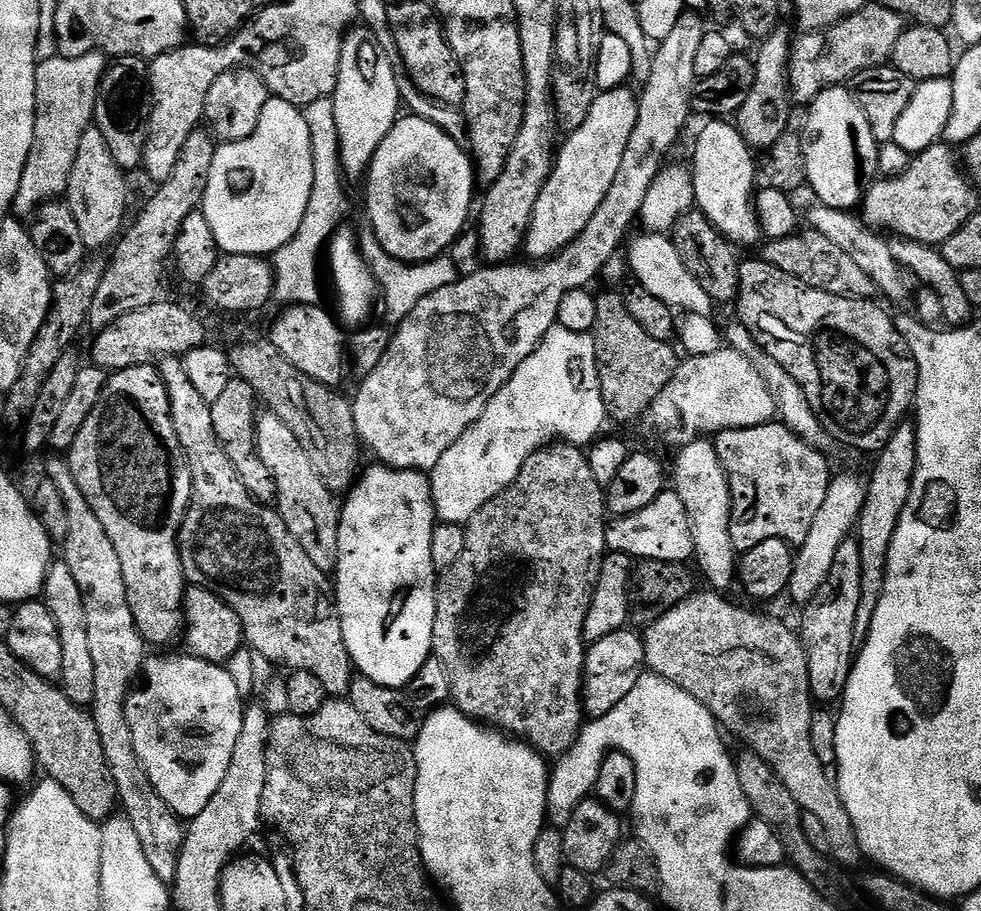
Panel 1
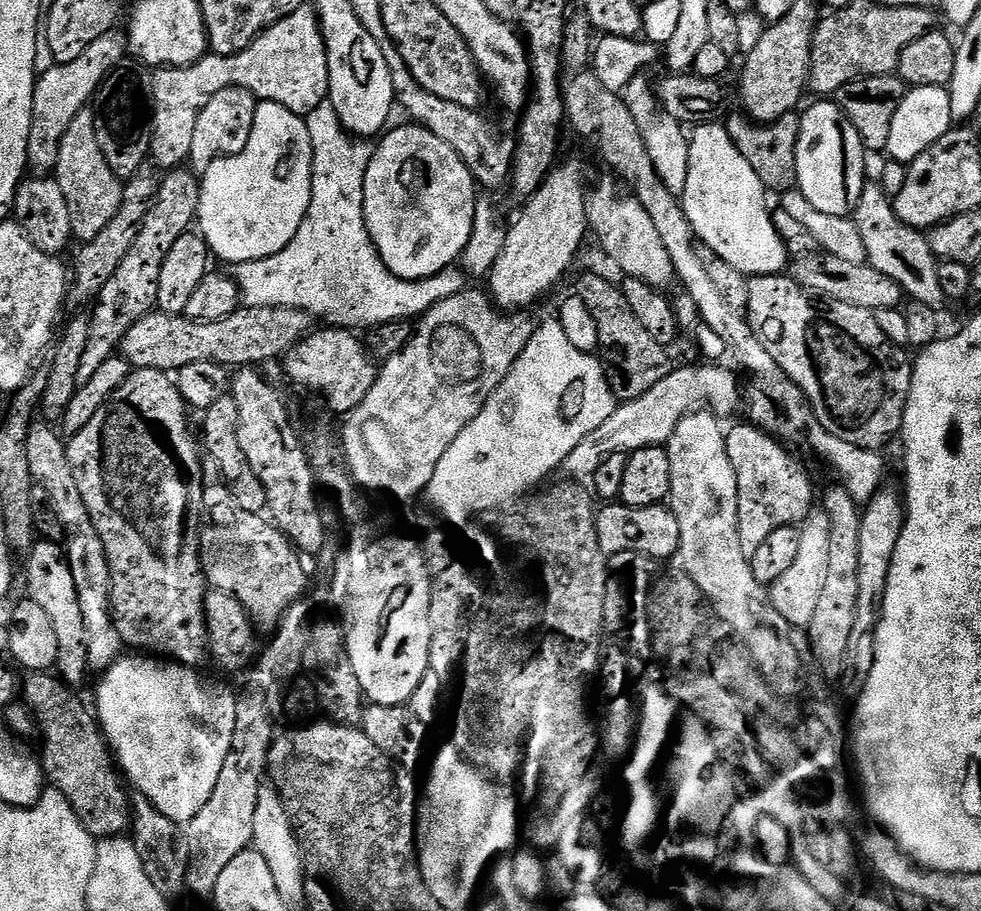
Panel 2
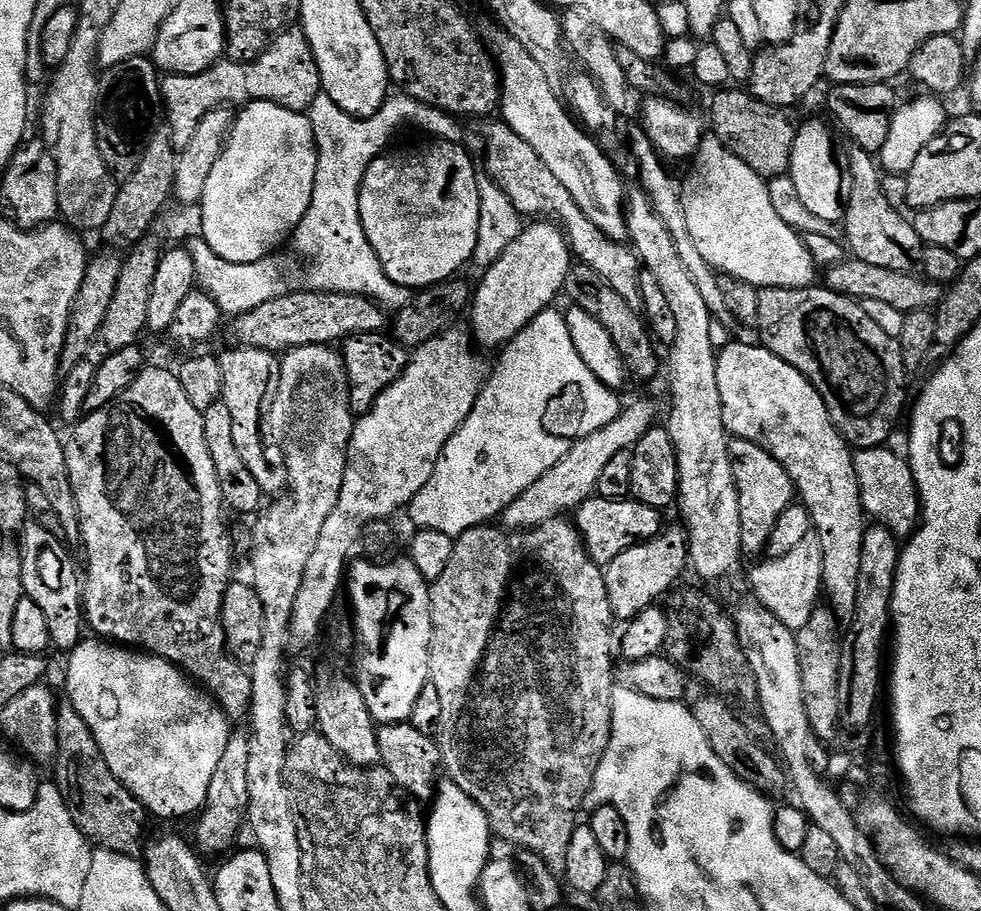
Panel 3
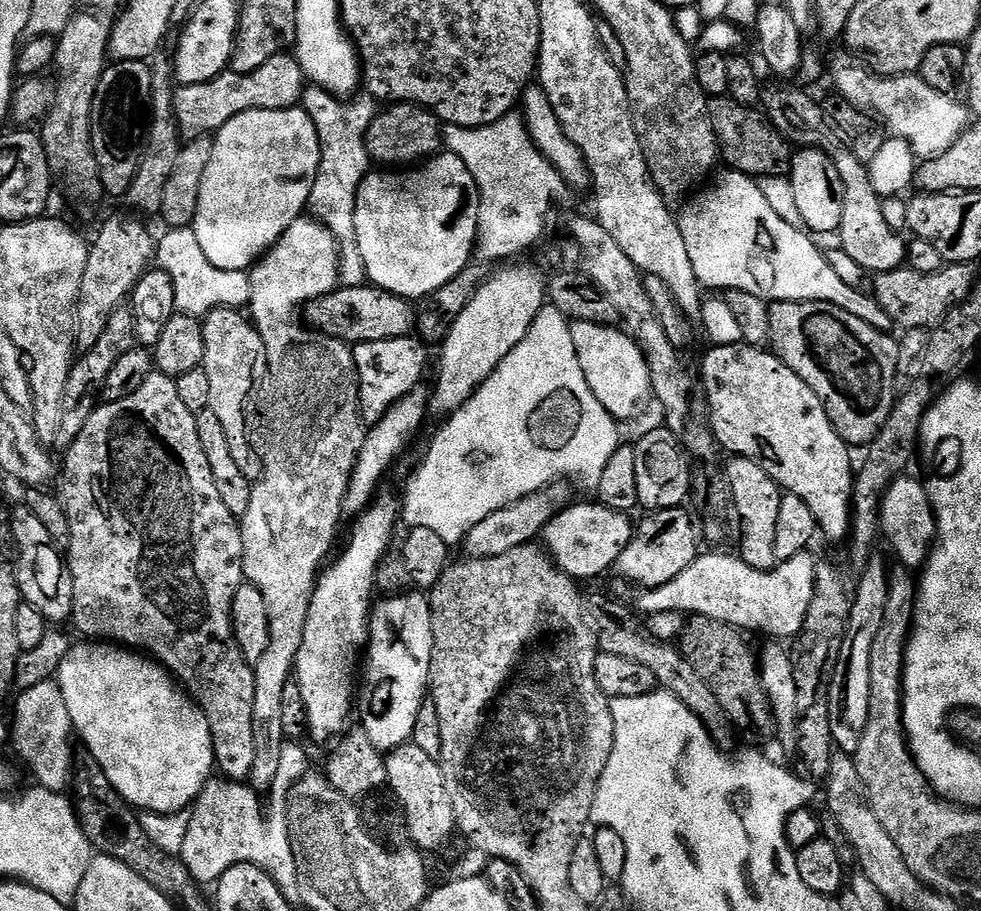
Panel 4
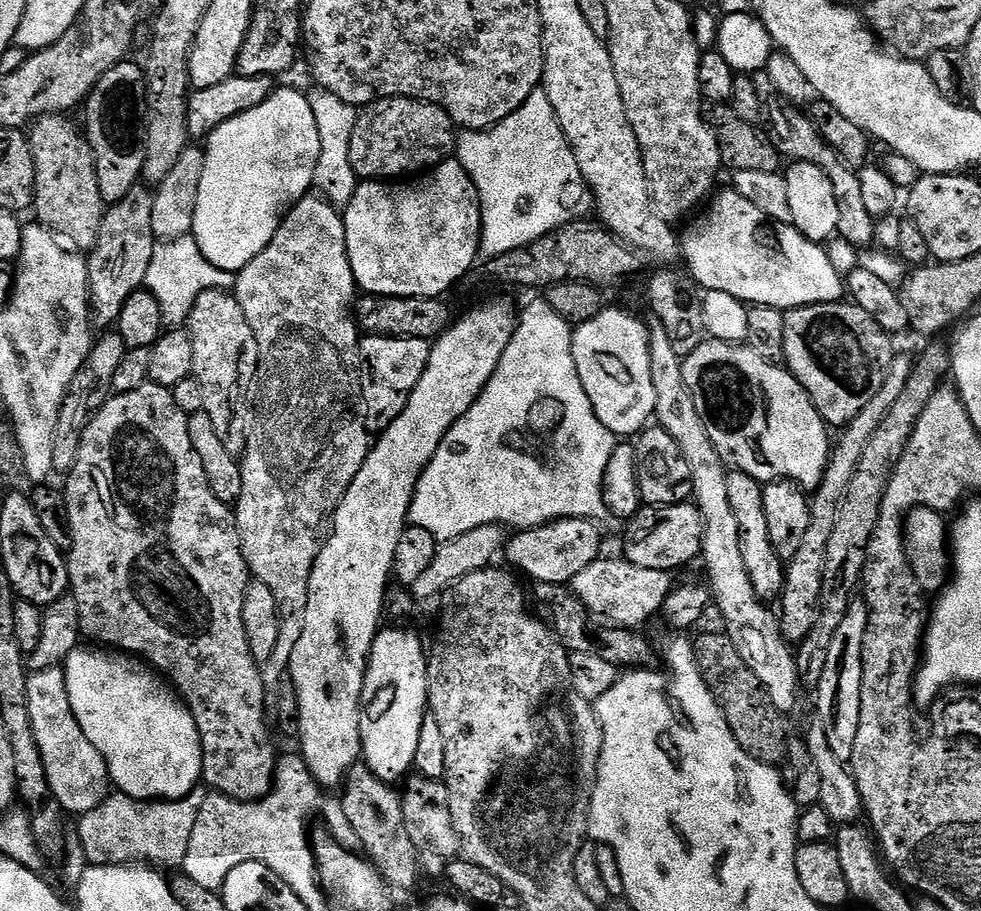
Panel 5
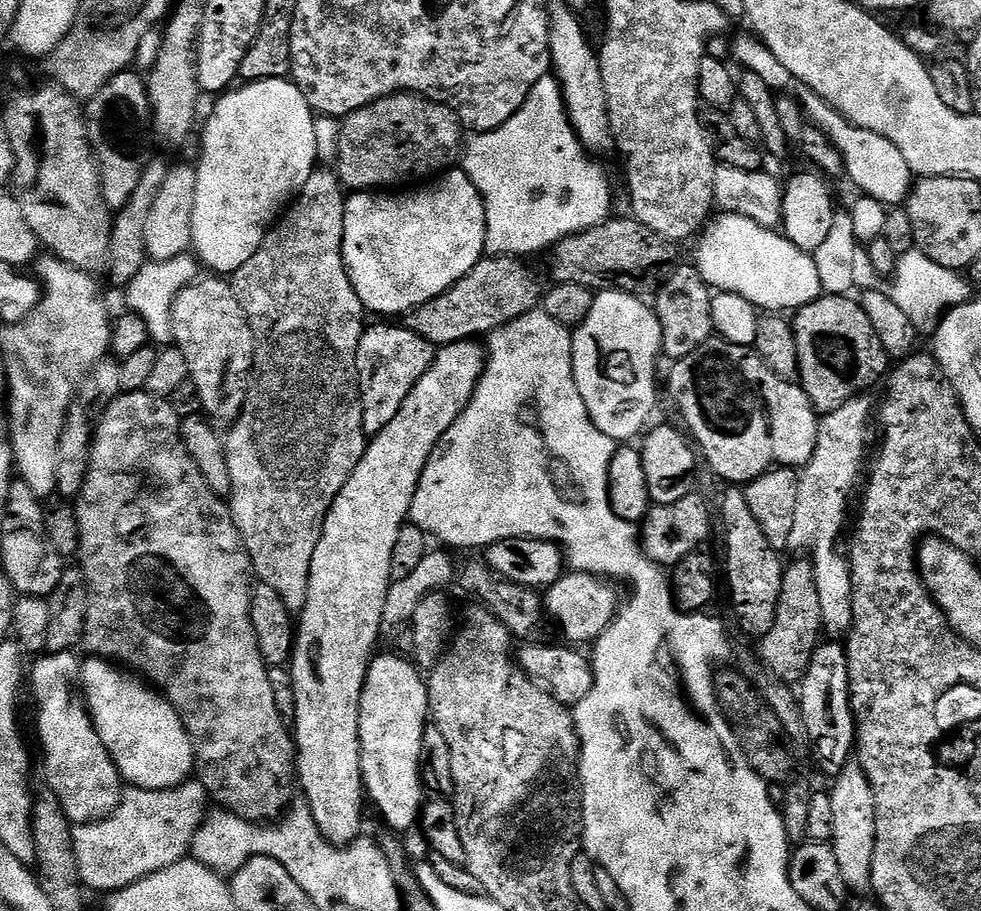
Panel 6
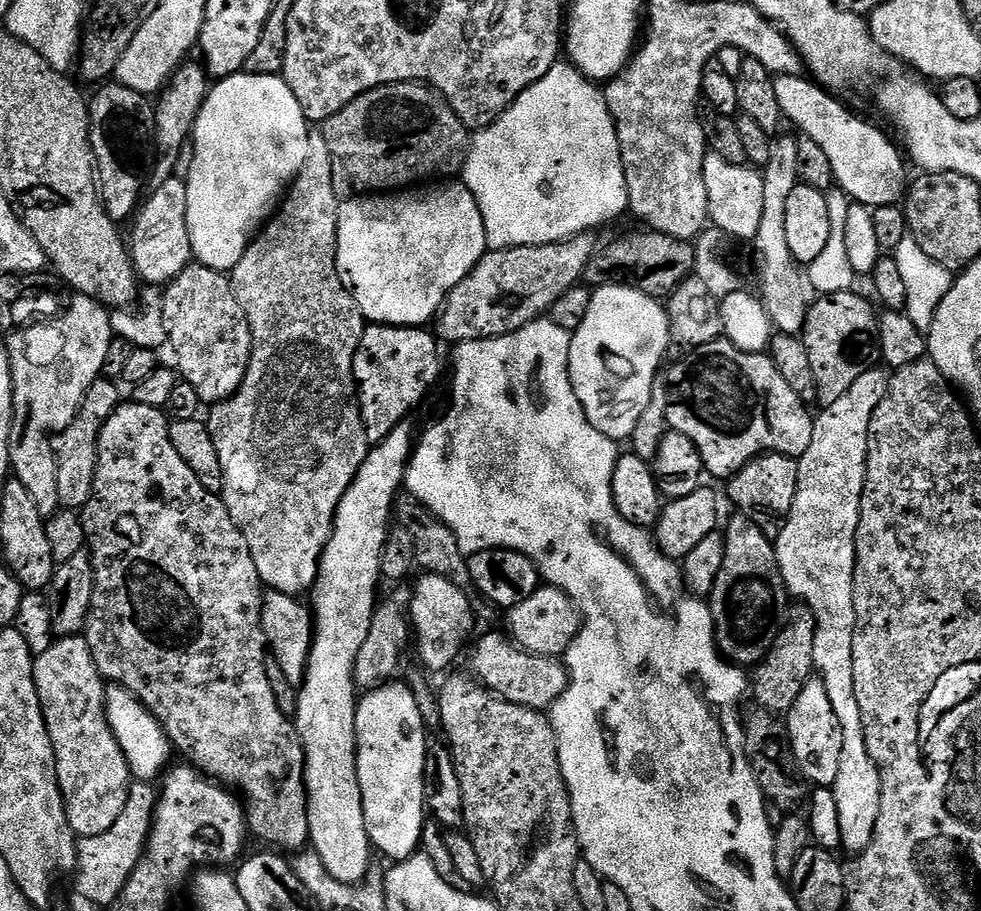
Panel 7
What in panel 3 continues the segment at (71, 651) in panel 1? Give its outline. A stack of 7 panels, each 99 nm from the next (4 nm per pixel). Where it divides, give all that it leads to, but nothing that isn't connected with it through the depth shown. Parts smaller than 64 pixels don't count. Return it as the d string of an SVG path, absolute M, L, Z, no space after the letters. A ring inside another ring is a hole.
M34 522L25 524L18 537L22 554L22 586L27 599L38 602L39 609L50 625L52 648L61 648L64 654L80 645L86 636L86 621L82 603L82 576L78 564L72 561L70 553L64 549L65 541L61 537L50 534L50 530L42 530Z

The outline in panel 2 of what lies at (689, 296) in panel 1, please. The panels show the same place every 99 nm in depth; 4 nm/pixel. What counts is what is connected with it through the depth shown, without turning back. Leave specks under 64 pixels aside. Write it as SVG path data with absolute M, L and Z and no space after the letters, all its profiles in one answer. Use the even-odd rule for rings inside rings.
M600 180L596 189L588 192L588 226L600 239L604 252L621 268L624 276L633 276L650 286L664 290L667 284L677 279L676 270L662 244L658 230L654 230L654 221L650 214L631 194L620 196L616 189L617 181Z

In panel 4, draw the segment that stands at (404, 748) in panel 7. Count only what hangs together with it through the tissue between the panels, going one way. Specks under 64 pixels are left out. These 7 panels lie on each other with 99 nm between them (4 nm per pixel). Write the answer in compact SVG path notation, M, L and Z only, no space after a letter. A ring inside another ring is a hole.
M416 590L381 600L373 607L368 625L366 663L362 668L364 697L358 700L358 716L360 712L370 742L387 754L411 741L418 710L430 688L432 606L429 597Z

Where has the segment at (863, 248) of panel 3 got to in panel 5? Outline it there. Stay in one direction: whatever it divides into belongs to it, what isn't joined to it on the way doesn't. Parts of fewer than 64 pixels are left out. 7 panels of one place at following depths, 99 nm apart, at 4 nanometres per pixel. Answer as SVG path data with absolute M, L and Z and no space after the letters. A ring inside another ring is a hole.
M760 71L752 76L754 86L758 90L758 98L764 104L766 131L780 152L781 157L788 162L810 162L810 166L818 166L830 178L834 186L834 198L838 198L838 236L839 239L851 244L857 250L863 250L876 239L876 225L870 210L862 203L862 186L855 168L848 168L842 158L818 134L811 116L797 105L779 96L770 82L767 71Z

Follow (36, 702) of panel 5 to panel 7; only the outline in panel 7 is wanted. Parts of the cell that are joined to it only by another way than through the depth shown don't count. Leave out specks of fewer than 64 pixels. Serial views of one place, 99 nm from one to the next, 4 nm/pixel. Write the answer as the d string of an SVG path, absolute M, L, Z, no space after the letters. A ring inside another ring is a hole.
M83 635L57 639L46 654L35 657L34 682L54 746L56 773L70 830L77 838L106 834L126 807L134 777L128 769L128 759L122 754L122 746L118 746L118 738L114 738L114 730L110 730L104 705L106 681L94 666L90 646Z

